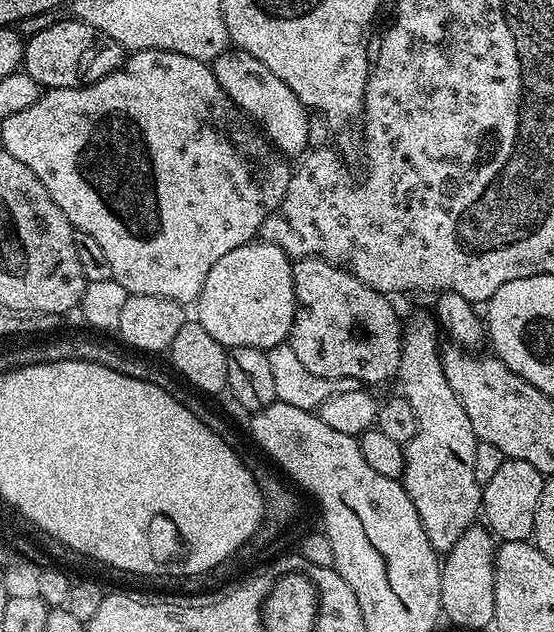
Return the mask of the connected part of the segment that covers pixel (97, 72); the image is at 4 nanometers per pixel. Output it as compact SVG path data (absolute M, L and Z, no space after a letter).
M75 17L49 21L38 33L24 39L23 71L42 89L53 87L85 87L114 73L123 65L126 52L114 37L106 37L94 25Z

